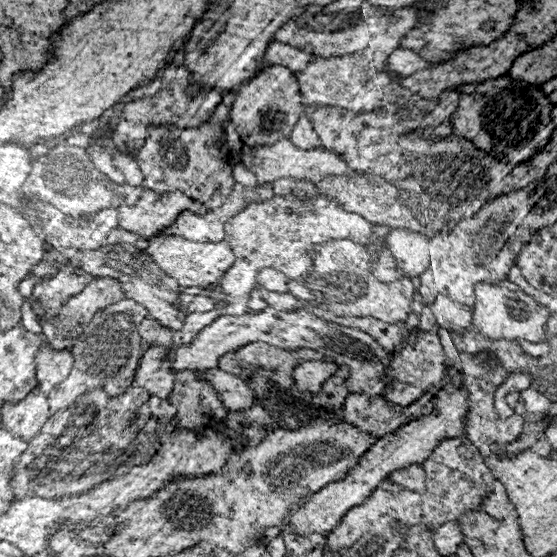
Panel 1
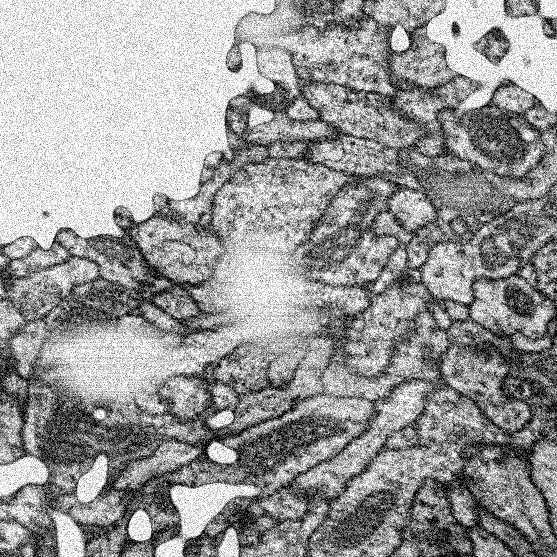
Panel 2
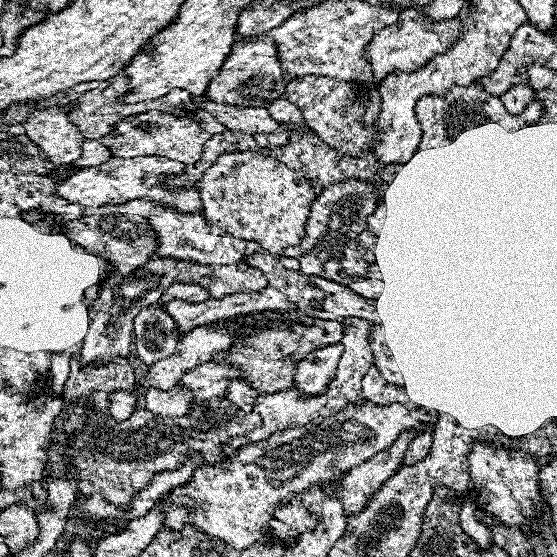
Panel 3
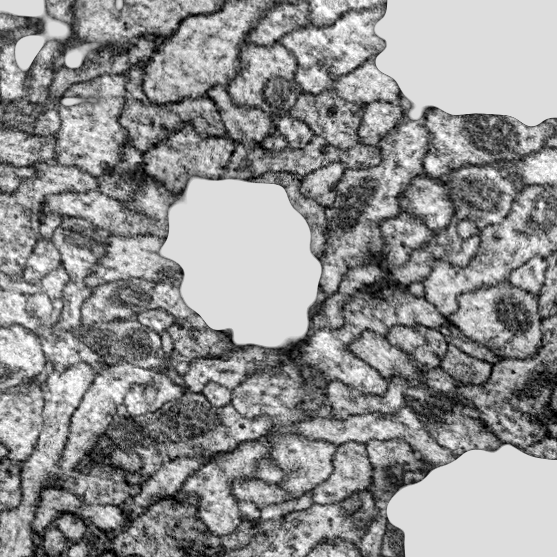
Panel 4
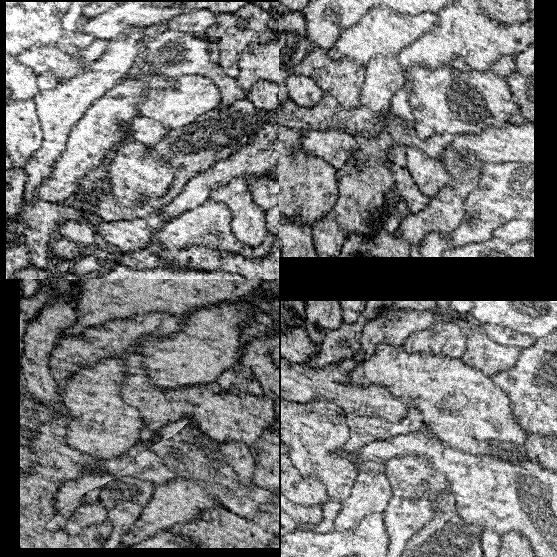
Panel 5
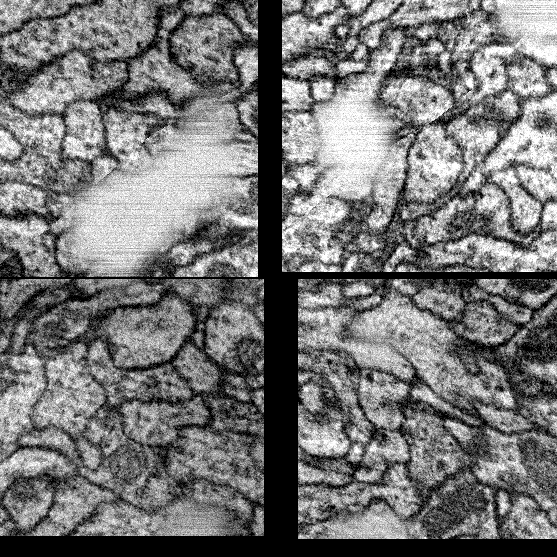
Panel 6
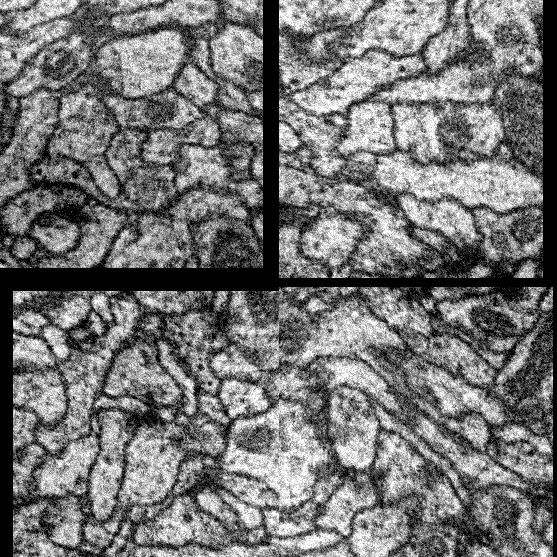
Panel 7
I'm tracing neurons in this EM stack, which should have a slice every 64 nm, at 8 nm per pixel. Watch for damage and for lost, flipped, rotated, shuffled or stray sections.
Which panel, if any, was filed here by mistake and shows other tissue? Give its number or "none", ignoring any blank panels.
none

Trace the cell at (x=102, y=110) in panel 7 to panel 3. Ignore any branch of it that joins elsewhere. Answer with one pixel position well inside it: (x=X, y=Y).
(x=48, y=129)

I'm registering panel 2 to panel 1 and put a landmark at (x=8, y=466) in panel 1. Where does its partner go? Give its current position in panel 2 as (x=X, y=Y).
(x=10, y=446)

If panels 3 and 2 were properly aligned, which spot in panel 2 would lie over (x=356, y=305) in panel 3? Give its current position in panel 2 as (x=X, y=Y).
(x=320, y=299)

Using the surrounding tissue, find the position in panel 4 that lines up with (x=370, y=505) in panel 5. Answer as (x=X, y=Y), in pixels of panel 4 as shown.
(x=351, y=481)

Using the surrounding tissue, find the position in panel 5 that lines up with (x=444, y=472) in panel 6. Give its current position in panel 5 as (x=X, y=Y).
(x=428, y=514)

